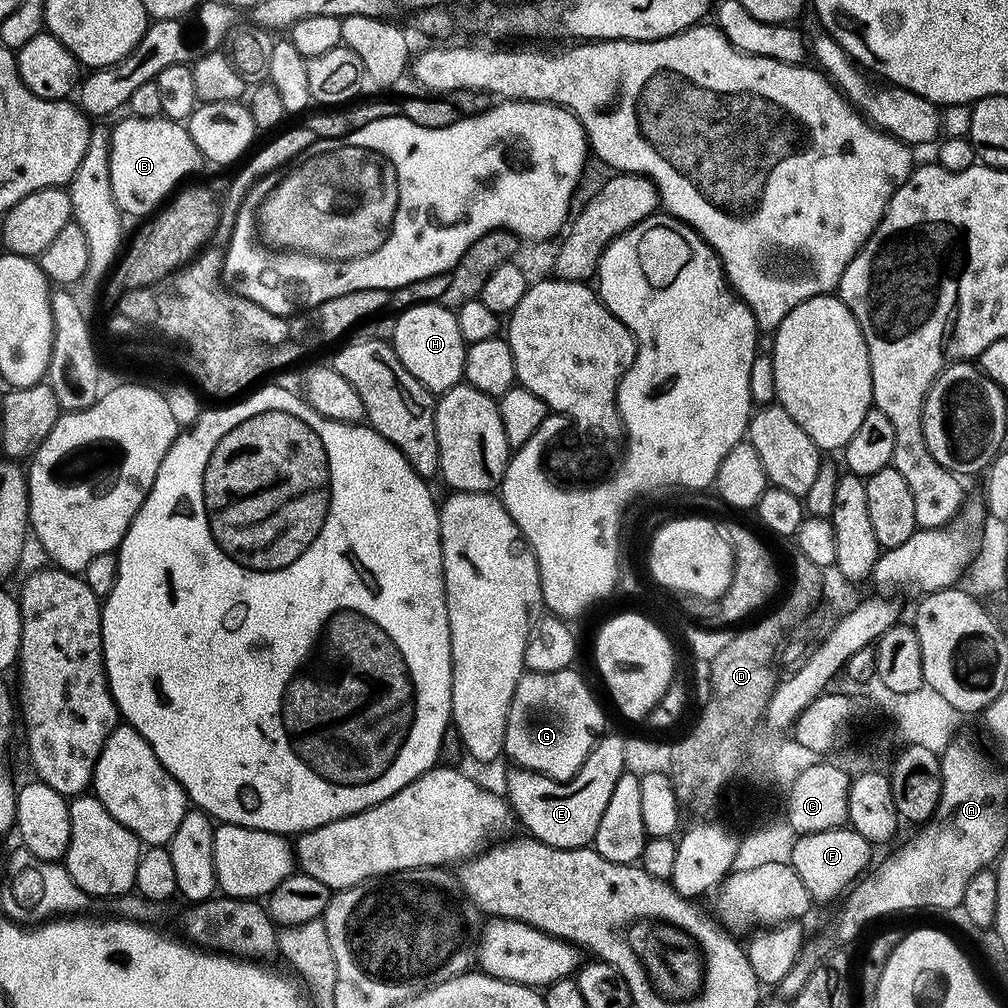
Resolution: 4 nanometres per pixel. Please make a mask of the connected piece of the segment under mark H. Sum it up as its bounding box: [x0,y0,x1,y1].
[390,303,466,394]

